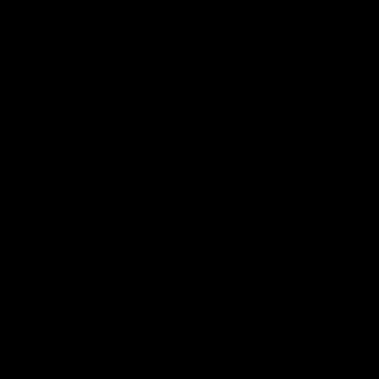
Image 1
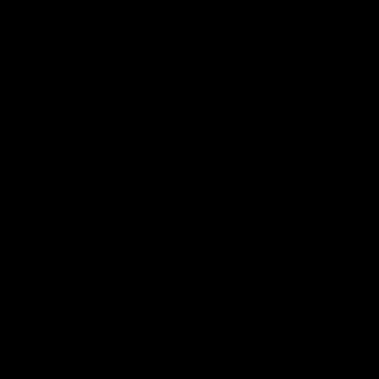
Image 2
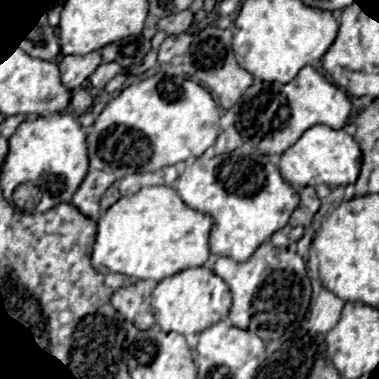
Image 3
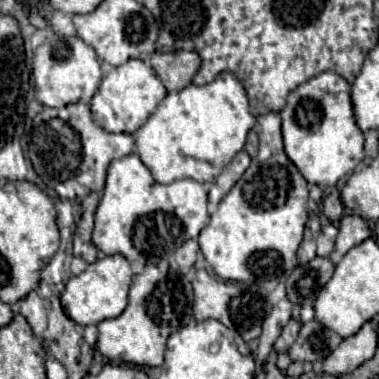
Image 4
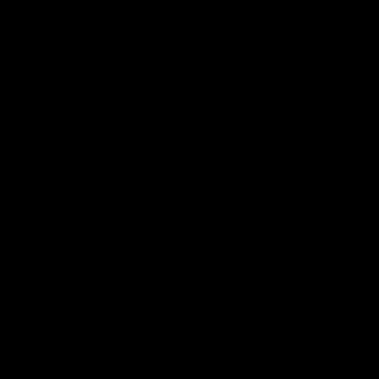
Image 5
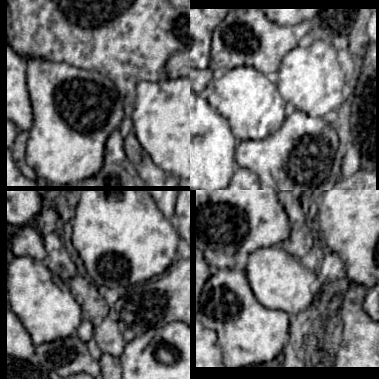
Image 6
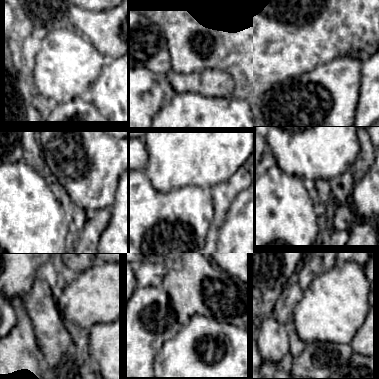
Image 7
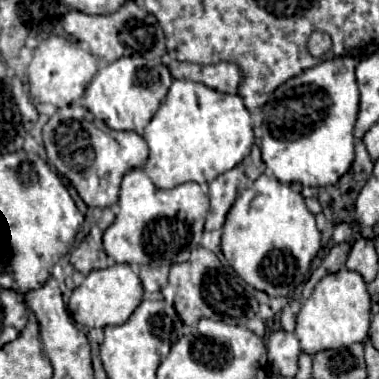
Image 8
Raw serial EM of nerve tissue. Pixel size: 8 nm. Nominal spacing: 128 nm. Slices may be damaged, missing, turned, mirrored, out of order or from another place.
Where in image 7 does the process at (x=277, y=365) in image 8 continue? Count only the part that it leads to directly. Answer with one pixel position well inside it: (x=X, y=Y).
(x=273, y=343)

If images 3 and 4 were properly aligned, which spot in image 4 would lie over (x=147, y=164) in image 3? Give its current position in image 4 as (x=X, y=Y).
(x=239, y=187)

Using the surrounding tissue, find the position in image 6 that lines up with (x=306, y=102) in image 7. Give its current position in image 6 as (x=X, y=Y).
(x=78, y=98)

